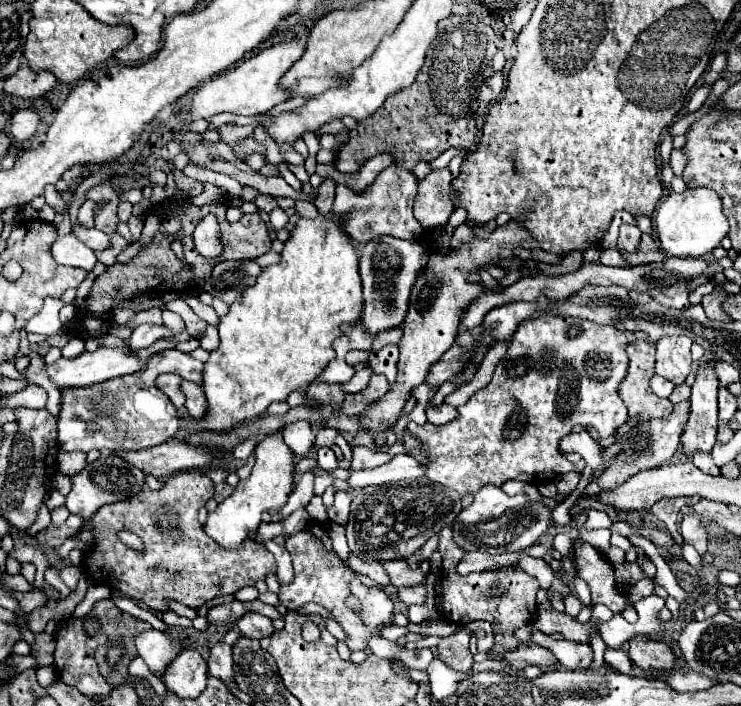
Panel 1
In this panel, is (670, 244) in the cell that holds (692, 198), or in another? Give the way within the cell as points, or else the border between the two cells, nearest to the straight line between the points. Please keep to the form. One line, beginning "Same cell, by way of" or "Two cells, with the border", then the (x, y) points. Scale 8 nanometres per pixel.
Same cell, by way of (672, 244)

